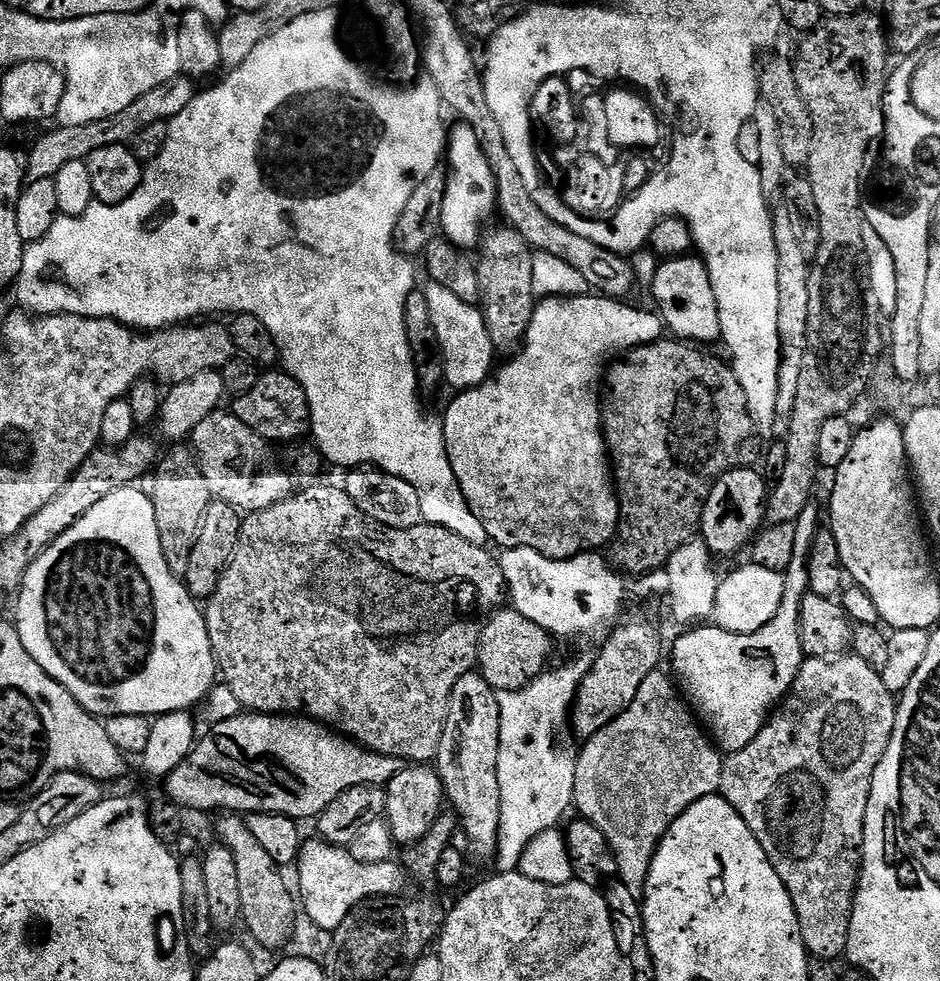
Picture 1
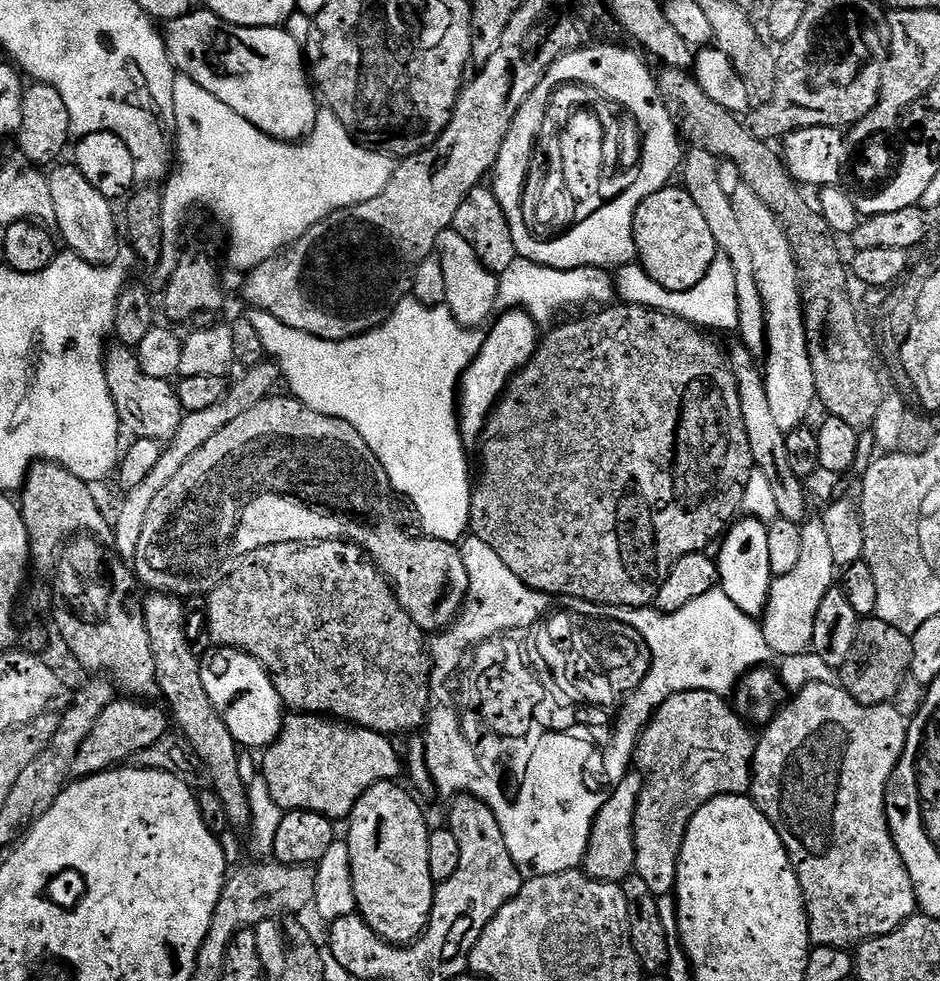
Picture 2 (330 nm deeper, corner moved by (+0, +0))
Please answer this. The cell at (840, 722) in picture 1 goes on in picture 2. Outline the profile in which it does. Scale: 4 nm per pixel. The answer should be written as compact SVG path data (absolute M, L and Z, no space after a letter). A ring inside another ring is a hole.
M839 683L835 684L807 684L801 692L795 693L791 697L792 701L785 703L783 707L777 711L776 715L768 721L766 727L763 729L764 737L761 735L756 742L756 753L752 759L752 786L750 789L750 795L752 800L758 806L758 810L762 810L762 814L766 814L766 818L774 826L774 830L778 830L778 838L782 838L782 846L786 846L786 854L790 858L790 862L794 866L794 874L798 878L800 883L800 889L804 895L804 908L808 912L808 939L813 945L821 948L842 948L845 950L851 949L853 946L859 946L864 941L874 939L876 936L885 936L890 934L894 930L898 930L898 926L902 926L911 916L917 915L918 905L916 902L916 891L914 890L914 882L910 878L910 874L906 870L906 866L902 862L902 858L898 854L896 849L896 843L892 841L892 831L888 825L888 819L886 818L886 790L888 789L888 783L892 777L892 772L898 766L898 762L902 758L904 753L904 747L906 746L906 738L908 737L909 721L905 719L902 714L898 714L898 710L893 708L891 703L875 704L874 706L866 706L860 704L854 697L841 688Z

